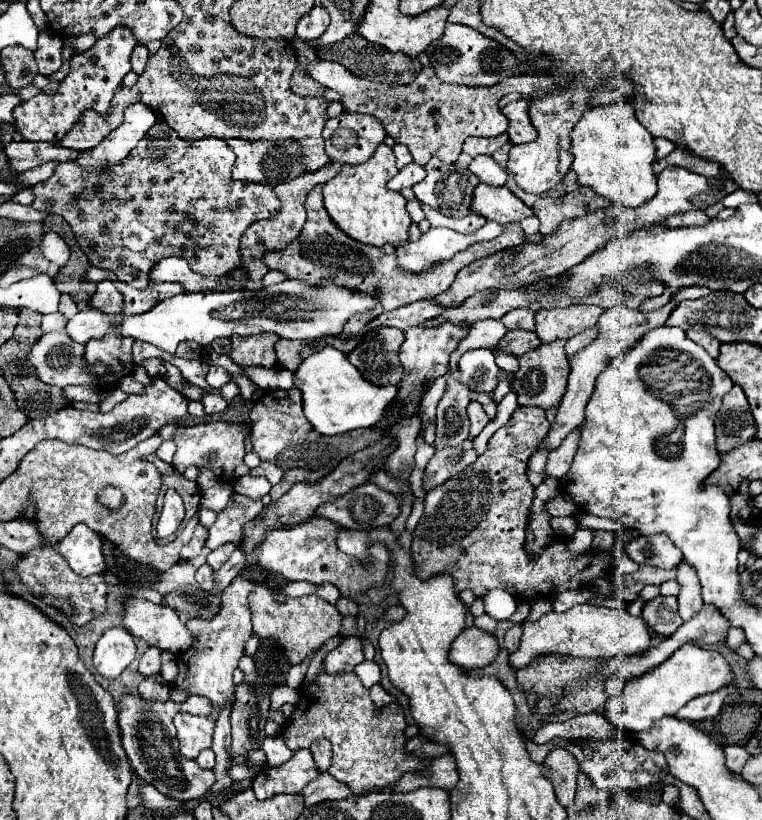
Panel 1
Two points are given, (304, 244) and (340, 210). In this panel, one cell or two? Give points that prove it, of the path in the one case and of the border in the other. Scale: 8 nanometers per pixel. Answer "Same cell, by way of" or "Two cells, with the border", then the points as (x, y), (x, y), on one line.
Two cells, with the border (324, 185), (322, 196), (324, 197), (326, 212), (343, 233), (346, 233), (351, 239), (359, 243), (373, 247), (383, 247), (386, 244), (395, 246)

